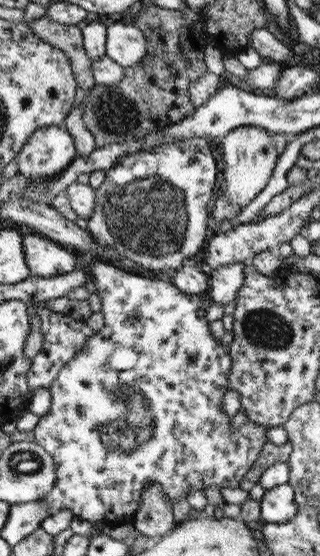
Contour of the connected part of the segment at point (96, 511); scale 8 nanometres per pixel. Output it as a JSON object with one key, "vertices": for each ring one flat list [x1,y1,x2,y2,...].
{"vertices":[[73,250,81,262,84,263,90,274,90,288,101,296,103,305,101,313,105,324,99,332,91,335,85,341,85,346,81,348,75,357,67,365,59,370,59,375,50,387,51,408,47,414,40,417,37,426,33,429,35,443,45,449,45,452,53,459,54,471,56,472,56,483,40,500,46,504,48,513,53,516,59,511,69,509,73,516,91,524,104,524,108,528,116,527,119,530,121,524,127,523,139,512,142,503,143,492,152,484,158,484,162,488,163,495,171,503,175,501,187,500,192,492,205,492,207,489,214,488,221,490,223,488,237,489,245,475,251,470,257,459,262,455,263,447,268,443,267,429,269,426,257,424,257,422,248,421,247,423,232,429,231,418,223,412,223,395,228,390,229,375,231,375,231,363,233,363,231,354,225,345,211,334,209,320,205,318,205,293,185,294,181,292,173,282,170,281,172,273,168,270,156,271,155,277,143,277,127,271,123,267,118,267,92,257,87,253]]}

